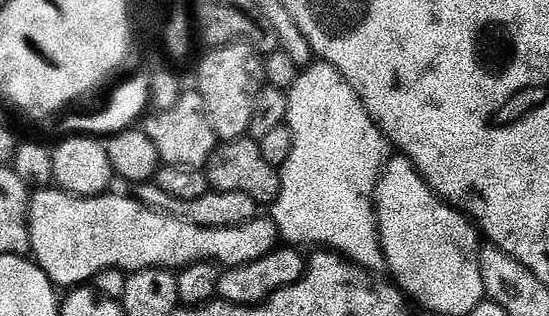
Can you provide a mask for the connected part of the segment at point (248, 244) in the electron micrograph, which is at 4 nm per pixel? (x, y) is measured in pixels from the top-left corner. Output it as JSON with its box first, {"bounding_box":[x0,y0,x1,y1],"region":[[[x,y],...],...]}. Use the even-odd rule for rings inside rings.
{"bounding_box":[30,188,281,287],"region":[[[58,188],[32,193],[30,257],[56,287],[82,287],[105,268],[178,272],[198,262],[214,262],[223,268],[244,266],[269,256],[281,242],[277,224],[270,216],[260,216],[233,228],[205,228],[151,210],[134,197],[122,198],[115,193],[100,194],[97,198],[79,198]]]}

